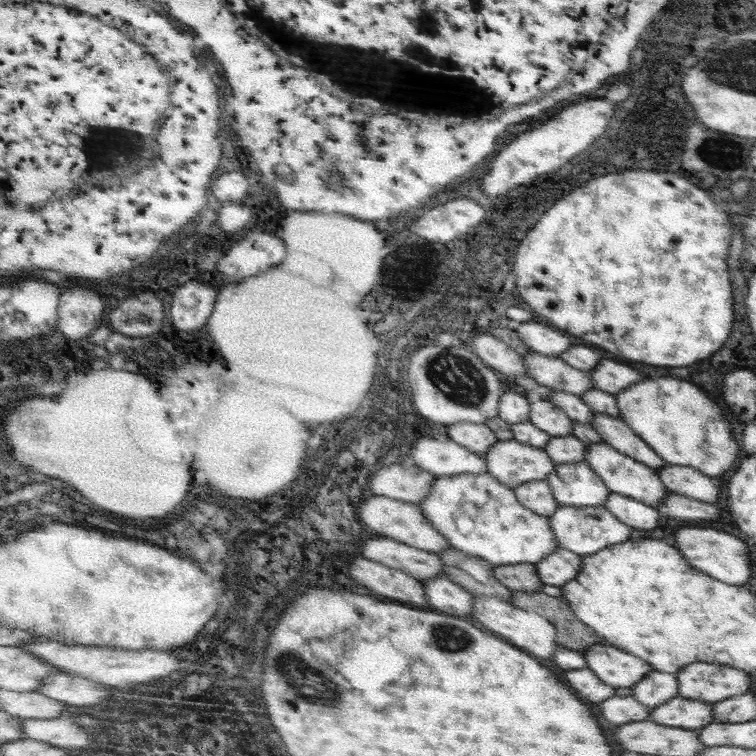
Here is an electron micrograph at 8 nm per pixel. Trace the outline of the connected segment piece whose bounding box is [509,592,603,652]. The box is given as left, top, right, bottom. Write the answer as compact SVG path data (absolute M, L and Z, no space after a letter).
M511 592L509 604L513 608L535 612L545 618L555 630L557 646L583 652L593 644L603 644L603 640L567 608L563 598L547 596L541 592Z

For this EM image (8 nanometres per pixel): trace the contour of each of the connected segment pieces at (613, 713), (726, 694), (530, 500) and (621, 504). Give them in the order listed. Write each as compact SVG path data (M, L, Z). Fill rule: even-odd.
M611 696L599 706L599 716L615 726L621 726L625 722L643 722L649 718L649 708L641 706L633 696Z
M693 662L683 666L677 674L677 696L705 704L735 698L747 692L749 678L745 672L731 666L717 666L707 662Z
M539 480L539 482L519 484L519 486L513 488L513 496L523 508L531 510L537 516L549 518L551 514L555 514L557 502L551 498L551 492L549 492L545 480L543 482Z
M607 494L603 508L609 510L611 516L617 518L629 530L637 532L637 530L651 530L657 526L659 512L651 506L645 506L643 502L623 498L619 494Z

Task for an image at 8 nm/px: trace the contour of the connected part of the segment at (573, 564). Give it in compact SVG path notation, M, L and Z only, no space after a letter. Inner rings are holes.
M557 546L557 548L553 548L553 552L549 552L545 558L535 562L533 566L535 566L537 578L541 580L541 584L559 588L565 582L575 578L575 574L579 572L579 566L581 566L581 556Z

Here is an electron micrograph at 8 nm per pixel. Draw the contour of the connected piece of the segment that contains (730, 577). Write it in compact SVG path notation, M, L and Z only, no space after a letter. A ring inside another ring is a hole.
M693 526L693 528L675 528L673 530L673 546L679 550L681 558L689 562L689 566L697 568L699 572L725 582L729 586L745 586L745 582L751 576L751 560L749 560L749 550L747 544L739 542L733 534L725 534L713 528L703 528L703 526Z

